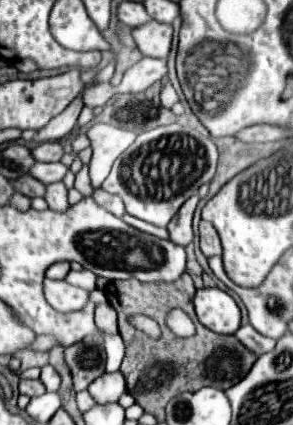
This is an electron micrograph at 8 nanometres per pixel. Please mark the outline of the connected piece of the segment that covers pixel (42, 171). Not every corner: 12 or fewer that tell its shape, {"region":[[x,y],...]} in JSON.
{"region":[[35,163],[29,175],[43,183],[63,181],[63,163]]}

